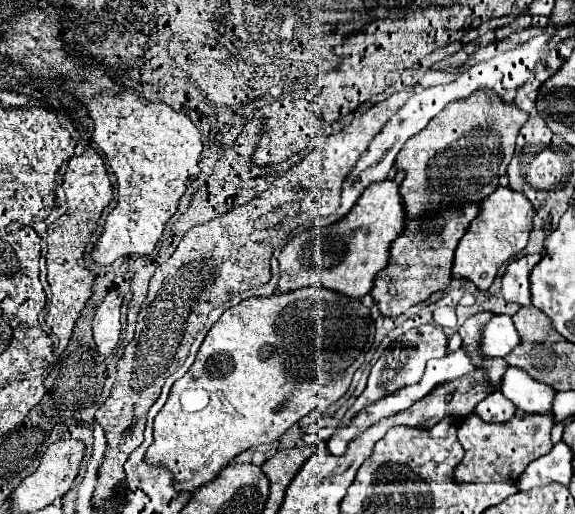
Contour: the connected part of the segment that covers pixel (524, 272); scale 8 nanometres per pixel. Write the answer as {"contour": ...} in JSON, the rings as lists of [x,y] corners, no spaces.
{"contour":[[[541,253],[535,255],[527,255],[521,259],[515,259],[509,263],[507,273],[503,275],[503,297],[505,301],[513,301],[519,305],[527,305],[531,307],[531,271],[533,267],[539,263]]]}

